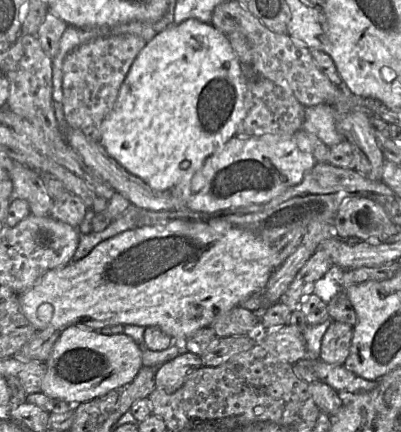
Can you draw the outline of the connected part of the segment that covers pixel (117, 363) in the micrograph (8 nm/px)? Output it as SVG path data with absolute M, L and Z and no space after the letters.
M85 325L61 330L46 363L41 392L71 405L97 399L112 390L121 390L142 368L142 349L124 333L106 335Z

